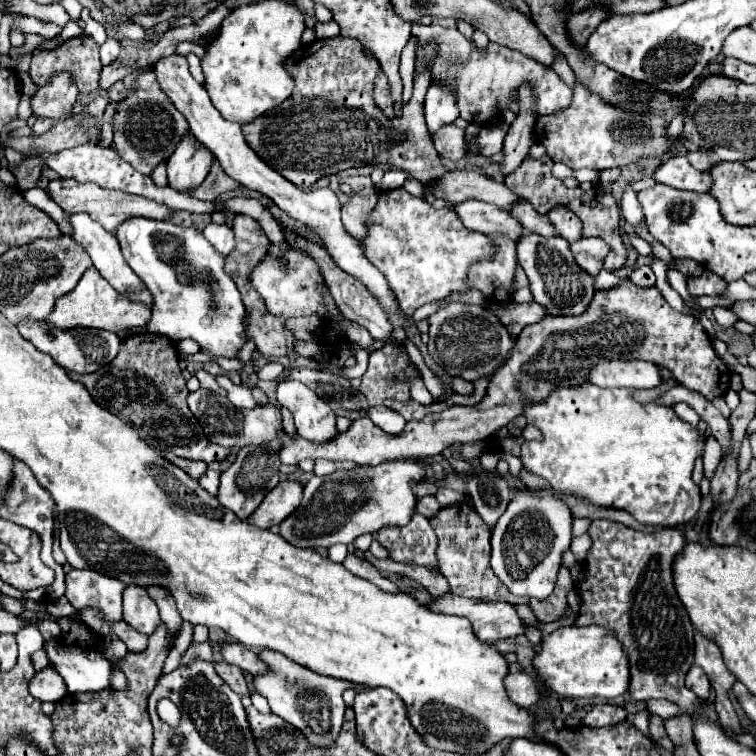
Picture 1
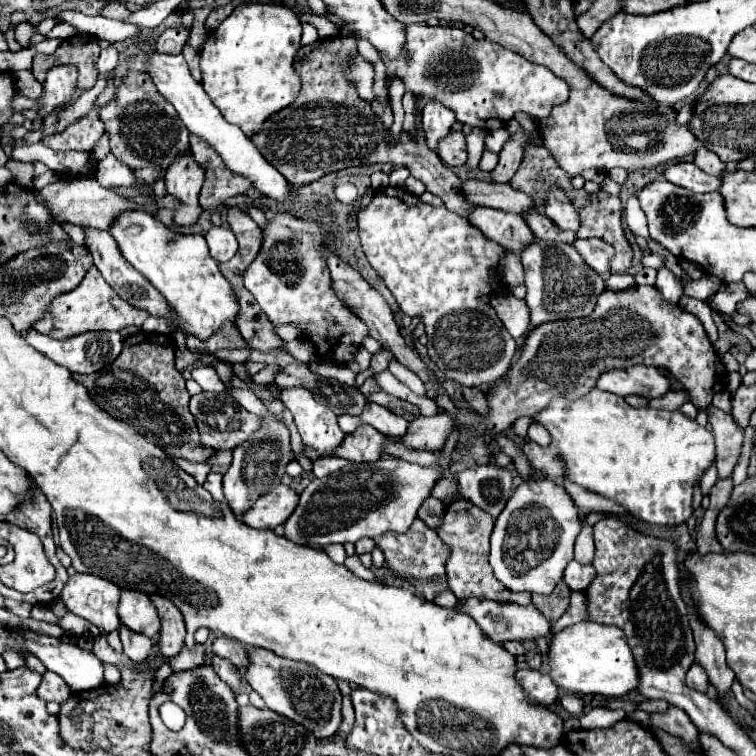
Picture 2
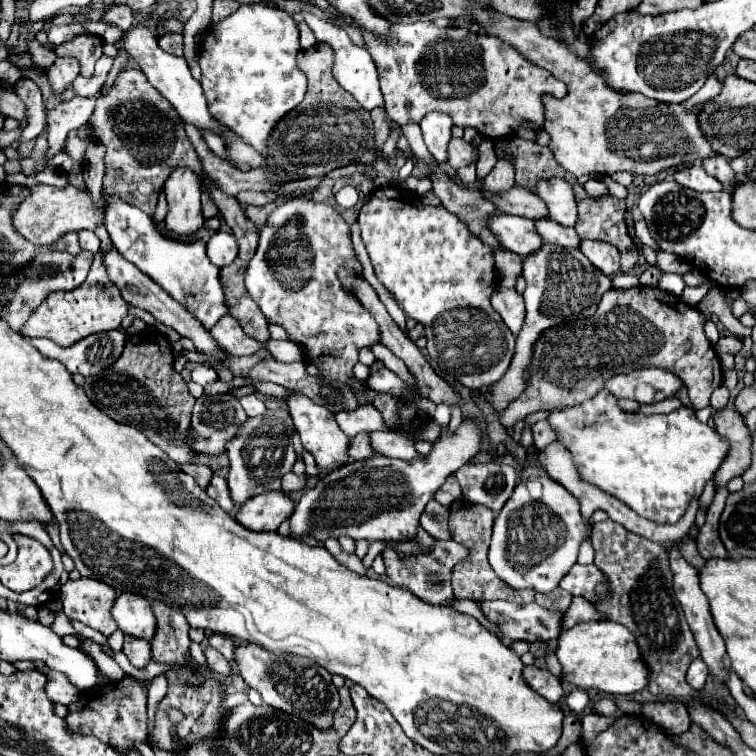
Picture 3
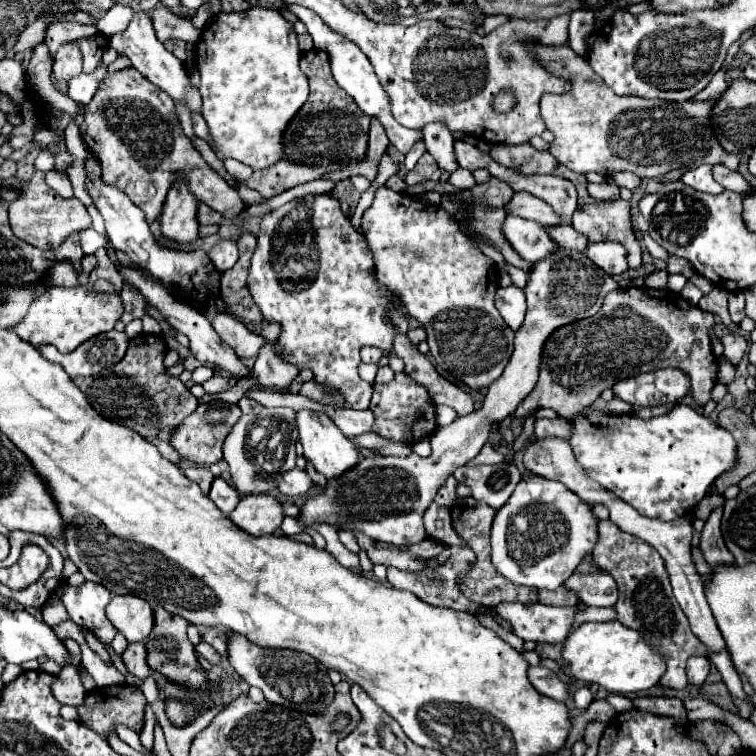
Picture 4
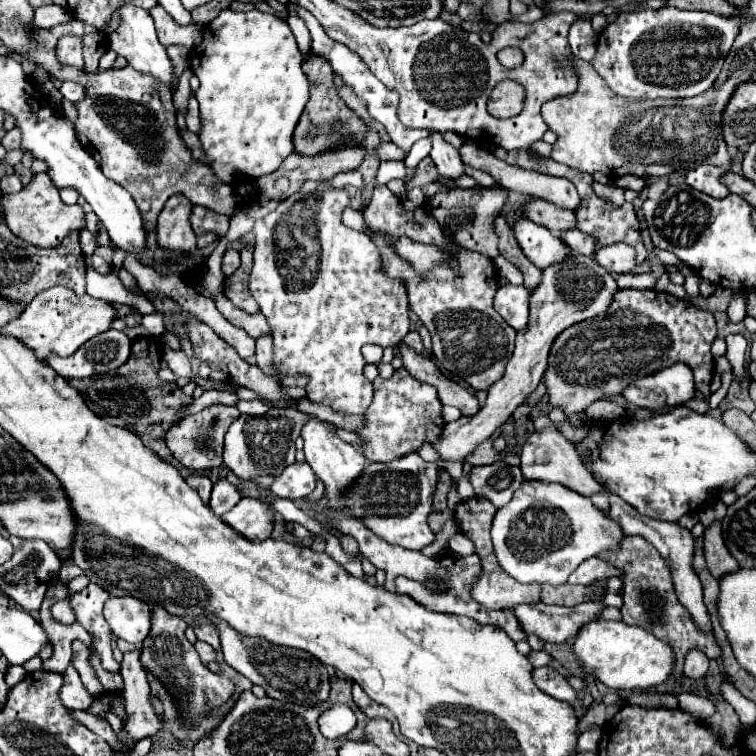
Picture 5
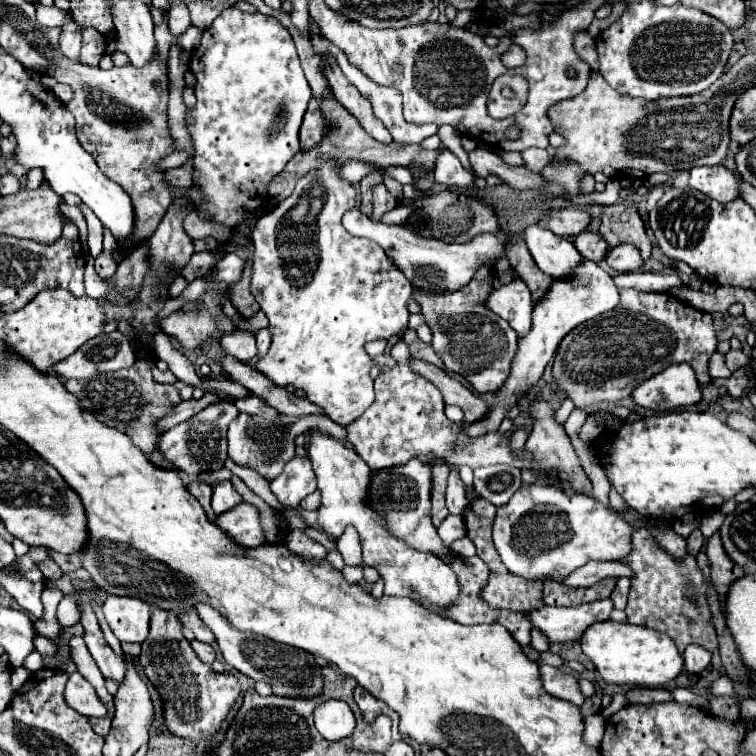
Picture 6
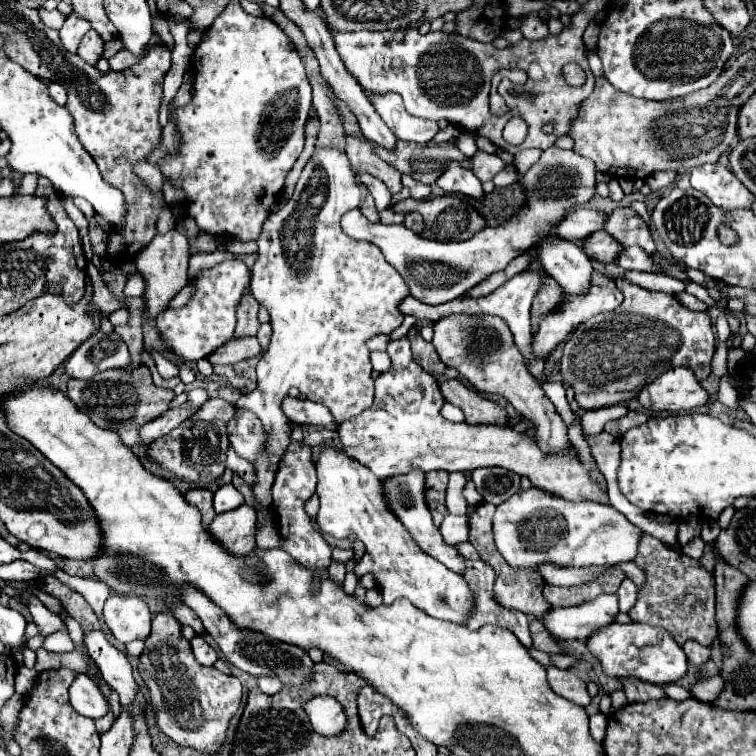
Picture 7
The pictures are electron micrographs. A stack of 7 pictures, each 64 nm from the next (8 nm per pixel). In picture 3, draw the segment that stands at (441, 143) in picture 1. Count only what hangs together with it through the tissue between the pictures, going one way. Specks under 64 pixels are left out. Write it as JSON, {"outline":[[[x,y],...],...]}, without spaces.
{"outline":[[[452,138],[450,140],[450,146],[448,146],[448,164],[452,168],[476,164],[476,162],[478,162],[478,148],[474,148],[472,144],[468,144],[462,138]]]}

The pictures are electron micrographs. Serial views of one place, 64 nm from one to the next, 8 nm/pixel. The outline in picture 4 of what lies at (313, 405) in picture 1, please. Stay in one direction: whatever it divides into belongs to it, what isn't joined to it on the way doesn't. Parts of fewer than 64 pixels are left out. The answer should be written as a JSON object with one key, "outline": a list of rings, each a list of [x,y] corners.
{"outline":[[[300,410],[296,420],[298,420],[298,430],[300,430],[300,442],[304,446],[304,458],[310,460],[314,468],[320,474],[324,474],[328,480],[342,476],[344,472],[348,472],[348,468],[354,468],[354,464],[360,462],[358,448],[348,438],[344,438],[340,428],[326,414]]]}

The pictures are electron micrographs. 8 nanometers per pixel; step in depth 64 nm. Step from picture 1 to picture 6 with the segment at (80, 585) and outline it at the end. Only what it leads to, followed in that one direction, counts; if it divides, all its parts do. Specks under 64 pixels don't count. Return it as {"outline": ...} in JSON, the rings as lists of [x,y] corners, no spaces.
{"outline":[[[82,594],[80,598],[82,598],[82,620],[80,620],[80,624],[84,626],[84,640],[86,640],[88,652],[96,660],[104,678],[114,680],[116,684],[122,684],[124,676],[126,676],[126,658],[114,654],[114,650],[104,640],[104,634],[98,626],[98,620],[94,616],[94,610],[92,610],[88,596]]]}

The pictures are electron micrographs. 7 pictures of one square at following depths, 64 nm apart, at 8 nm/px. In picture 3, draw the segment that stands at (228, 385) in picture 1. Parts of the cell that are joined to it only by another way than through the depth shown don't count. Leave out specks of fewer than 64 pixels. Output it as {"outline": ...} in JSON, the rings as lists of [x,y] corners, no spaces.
{"outline":[[[255,393],[242,396],[242,401],[240,404],[242,404],[244,412],[246,412],[249,417],[256,417],[265,414],[267,411],[264,402],[256,398]]]}

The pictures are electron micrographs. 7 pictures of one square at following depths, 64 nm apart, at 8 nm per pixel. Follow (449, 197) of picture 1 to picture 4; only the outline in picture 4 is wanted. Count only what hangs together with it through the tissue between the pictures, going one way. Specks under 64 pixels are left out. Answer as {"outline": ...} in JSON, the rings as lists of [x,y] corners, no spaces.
{"outline":[[[516,192],[512,196],[512,200],[508,202],[508,208],[510,208],[510,214],[516,214],[516,216],[526,218],[526,220],[534,220],[546,228],[564,224],[560,220],[560,216],[556,216],[556,212],[552,210],[550,204],[546,204],[544,200],[532,196],[528,192]]]}

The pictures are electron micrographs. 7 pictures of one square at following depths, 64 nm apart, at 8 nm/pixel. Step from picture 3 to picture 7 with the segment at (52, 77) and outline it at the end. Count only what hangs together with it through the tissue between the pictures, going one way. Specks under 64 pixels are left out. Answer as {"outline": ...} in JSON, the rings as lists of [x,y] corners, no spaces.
{"outline":[[[74,12],[66,18],[62,30],[60,30],[60,40],[62,44],[66,46],[68,52],[76,52],[78,50],[78,44],[82,40],[82,36],[90,30],[92,26],[88,26],[88,20],[76,16]]]}

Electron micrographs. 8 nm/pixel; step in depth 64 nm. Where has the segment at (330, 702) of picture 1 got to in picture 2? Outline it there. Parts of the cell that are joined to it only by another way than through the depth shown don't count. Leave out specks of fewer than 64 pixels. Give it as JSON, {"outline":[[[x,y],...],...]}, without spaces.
{"outline":[[[264,648],[248,650],[248,660],[250,662],[246,668],[246,680],[252,690],[256,690],[264,698],[270,710],[288,716],[290,720],[296,720],[304,728],[312,730],[316,738],[324,740],[336,734],[340,726],[342,694],[332,676],[320,672],[318,668],[312,668],[312,664],[280,658]]]}

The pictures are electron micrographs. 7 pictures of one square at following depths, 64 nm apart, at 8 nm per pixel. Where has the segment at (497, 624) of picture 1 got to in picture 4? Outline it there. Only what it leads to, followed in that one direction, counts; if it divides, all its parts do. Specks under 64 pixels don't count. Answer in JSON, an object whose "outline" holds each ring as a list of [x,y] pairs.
{"outline":[[[500,604],[494,612],[508,620],[514,628],[514,634],[522,640],[534,642],[564,642],[574,626],[574,616],[578,612],[572,608],[544,606],[544,604]]]}

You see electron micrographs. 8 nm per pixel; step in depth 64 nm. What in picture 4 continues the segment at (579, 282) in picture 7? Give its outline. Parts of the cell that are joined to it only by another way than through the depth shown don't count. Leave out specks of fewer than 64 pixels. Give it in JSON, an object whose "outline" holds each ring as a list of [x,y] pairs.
{"outline":[[[508,216],[504,220],[502,230],[510,240],[512,248],[532,264],[536,264],[536,260],[542,260],[552,252],[558,252],[558,246],[548,236],[546,228],[532,220],[524,220],[520,216]]]}

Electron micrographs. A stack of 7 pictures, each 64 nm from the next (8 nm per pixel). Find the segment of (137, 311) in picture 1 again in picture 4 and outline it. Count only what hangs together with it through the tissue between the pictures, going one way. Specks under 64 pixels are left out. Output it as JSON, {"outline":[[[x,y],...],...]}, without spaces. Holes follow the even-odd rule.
{"outline":[[[98,252],[96,258],[98,258],[98,268],[90,274],[90,280],[106,278],[106,280],[110,280],[110,282],[116,286],[116,290],[120,290],[122,284],[124,284],[124,280],[120,280],[120,276],[118,276],[118,272],[116,272],[116,264],[114,264],[104,252]],[[86,284],[84,288],[82,286],[74,286],[74,288],[52,286],[30,304],[26,318],[8,330],[12,330],[14,334],[18,334],[22,340],[30,342],[36,348],[42,344],[52,344],[62,354],[68,354],[74,348],[78,348],[82,342],[90,340],[92,336],[112,330],[114,324],[120,320],[122,312],[124,312],[124,306],[122,306],[120,296],[96,294],[90,290],[90,284]]]}

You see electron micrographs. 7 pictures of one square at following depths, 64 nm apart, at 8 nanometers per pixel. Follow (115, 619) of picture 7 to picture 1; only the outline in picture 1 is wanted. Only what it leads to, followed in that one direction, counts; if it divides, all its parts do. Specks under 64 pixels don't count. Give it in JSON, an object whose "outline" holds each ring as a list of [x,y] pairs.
{"outline":[[[128,586],[124,590],[124,620],[142,634],[152,634],[160,626],[156,602],[146,594],[144,588]]]}

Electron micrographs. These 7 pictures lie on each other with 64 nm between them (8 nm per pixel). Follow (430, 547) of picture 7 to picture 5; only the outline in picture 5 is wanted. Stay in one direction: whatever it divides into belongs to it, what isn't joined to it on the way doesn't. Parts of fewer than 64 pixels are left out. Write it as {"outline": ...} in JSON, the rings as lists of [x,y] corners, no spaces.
{"outline":[[[410,454],[388,464],[370,462],[360,480],[344,494],[344,502],[380,538],[410,550],[422,550],[436,538],[428,526],[430,498],[434,496],[436,482],[438,466],[424,462],[418,454]]]}

